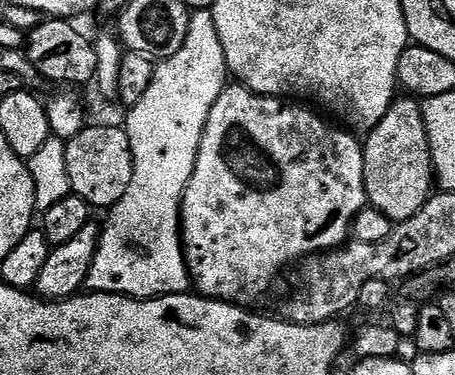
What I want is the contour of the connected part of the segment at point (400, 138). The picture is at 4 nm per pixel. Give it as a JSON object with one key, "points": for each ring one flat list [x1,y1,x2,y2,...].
{"points":[[409,96,396,99,379,124,368,132,362,150,366,201,395,224,406,222,431,196,435,176,420,103]]}

